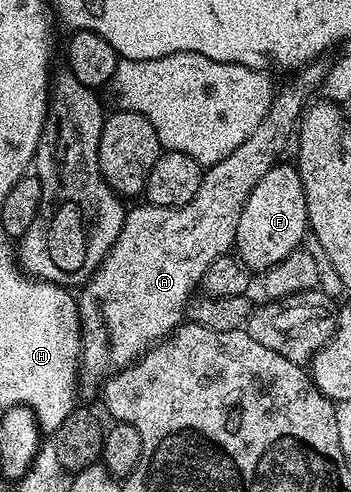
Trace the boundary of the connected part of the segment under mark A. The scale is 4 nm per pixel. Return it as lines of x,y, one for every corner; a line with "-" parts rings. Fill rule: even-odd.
278,104
265,122
237,147
227,159
208,166
195,199
178,209
164,209
146,204
145,209
130,208
119,235
100,265
88,274
85,286
77,297
77,314
81,316
81,360
79,369
85,373
120,374
145,356
151,343
160,343
182,324
183,314
200,286
203,275
217,257
224,257
234,248
243,207
249,201
255,183
278,160
277,152
289,136
294,136
299,121
289,105

